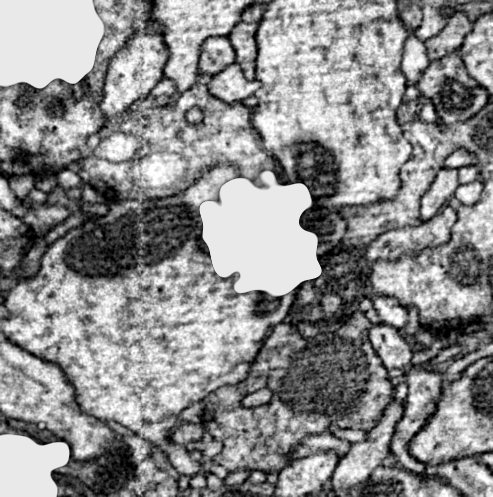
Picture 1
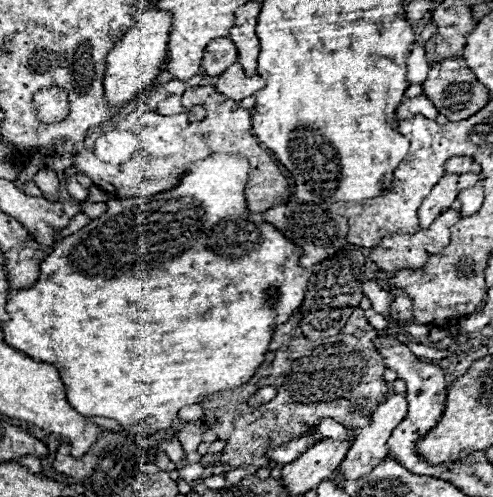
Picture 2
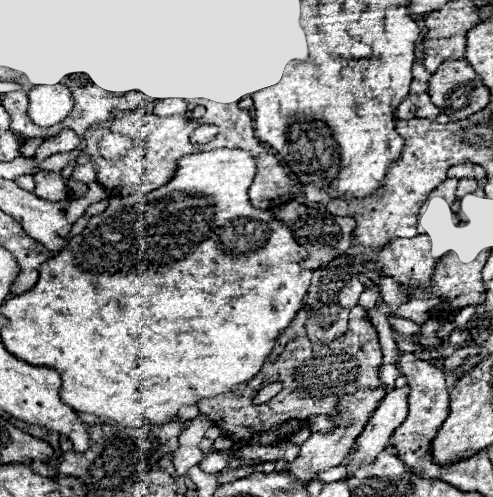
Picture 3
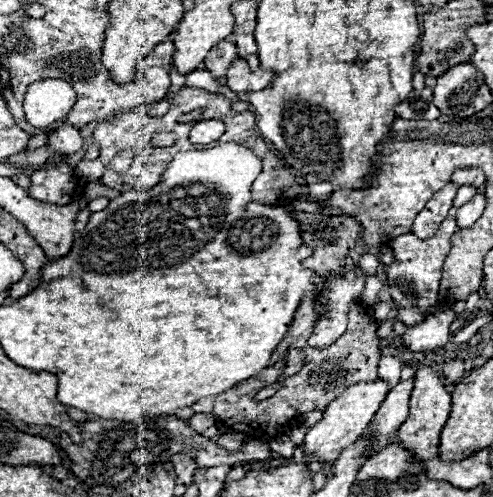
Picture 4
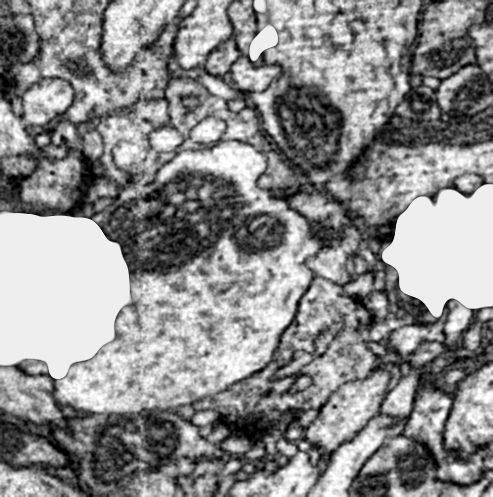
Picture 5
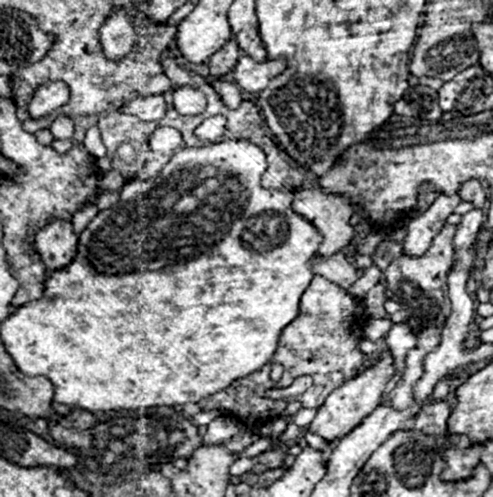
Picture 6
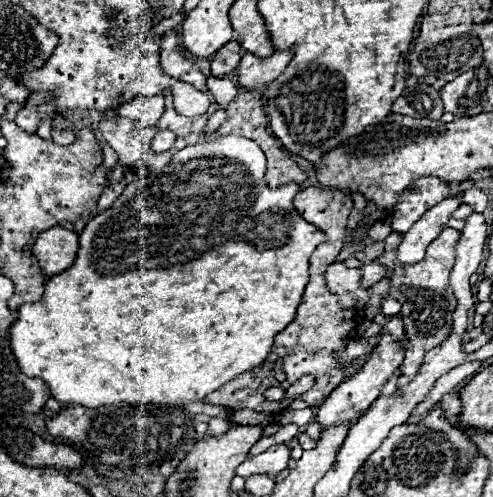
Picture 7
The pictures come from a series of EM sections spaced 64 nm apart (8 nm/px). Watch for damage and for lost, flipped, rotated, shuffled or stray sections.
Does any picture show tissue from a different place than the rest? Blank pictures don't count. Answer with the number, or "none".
none

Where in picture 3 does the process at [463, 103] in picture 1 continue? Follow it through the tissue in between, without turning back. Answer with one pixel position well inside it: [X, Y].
[457, 89]

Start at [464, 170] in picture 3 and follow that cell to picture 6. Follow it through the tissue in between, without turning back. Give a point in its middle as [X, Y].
[471, 191]

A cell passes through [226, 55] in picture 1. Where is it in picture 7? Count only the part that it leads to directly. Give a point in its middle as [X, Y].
[227, 60]

